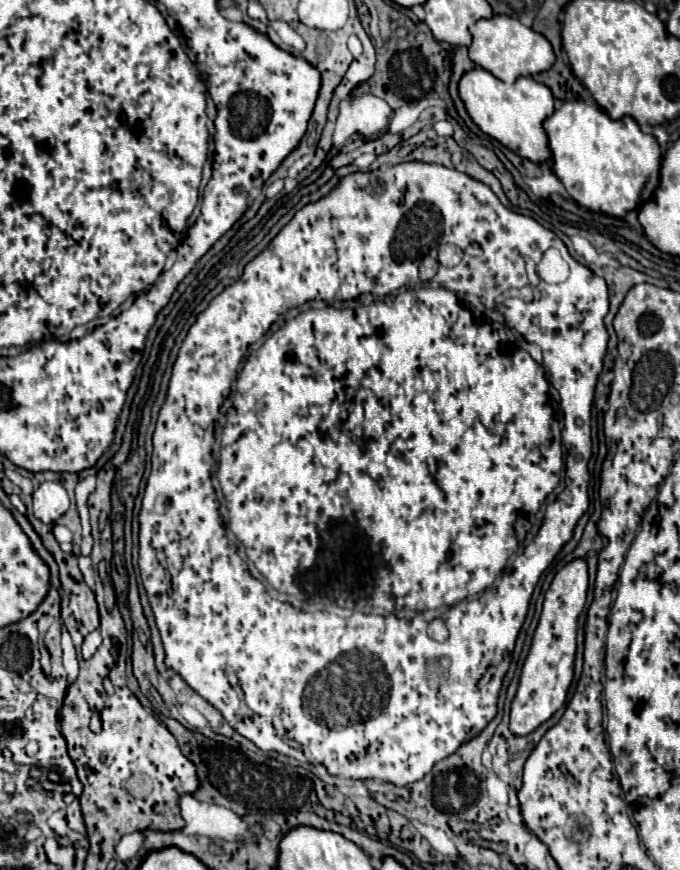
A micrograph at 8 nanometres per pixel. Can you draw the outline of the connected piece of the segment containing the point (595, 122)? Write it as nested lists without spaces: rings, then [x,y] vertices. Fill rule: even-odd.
[[[568,100],[544,120],[544,130],[552,152],[552,172],[580,206],[620,218],[652,198],[662,152],[656,138],[644,134],[632,118],[612,120],[596,104]]]

